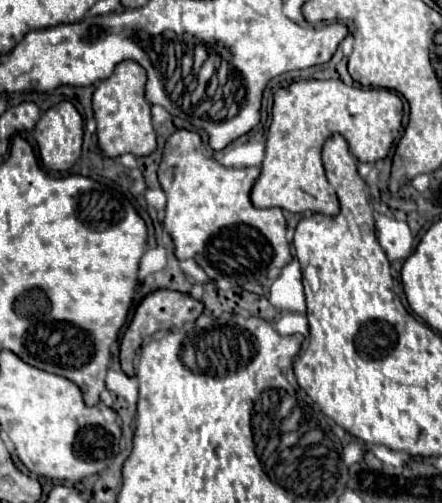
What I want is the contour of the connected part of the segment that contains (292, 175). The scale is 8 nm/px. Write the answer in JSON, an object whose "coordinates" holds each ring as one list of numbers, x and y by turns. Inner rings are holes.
{"coordinates":[[340,79,328,81,296,81,290,87,278,89,274,93,274,109,272,109,272,125,266,141,266,157,262,163,262,173,252,189,252,203,256,207,280,207,292,213,322,213,322,215,338,215,338,199,328,185,324,165,322,165,322,147,326,139,334,133,342,133,350,141,350,149,354,155,362,155,362,163,376,163,390,153,392,143,400,137,402,131,402,115,404,105,402,99,388,89,360,89,348,87]]}

